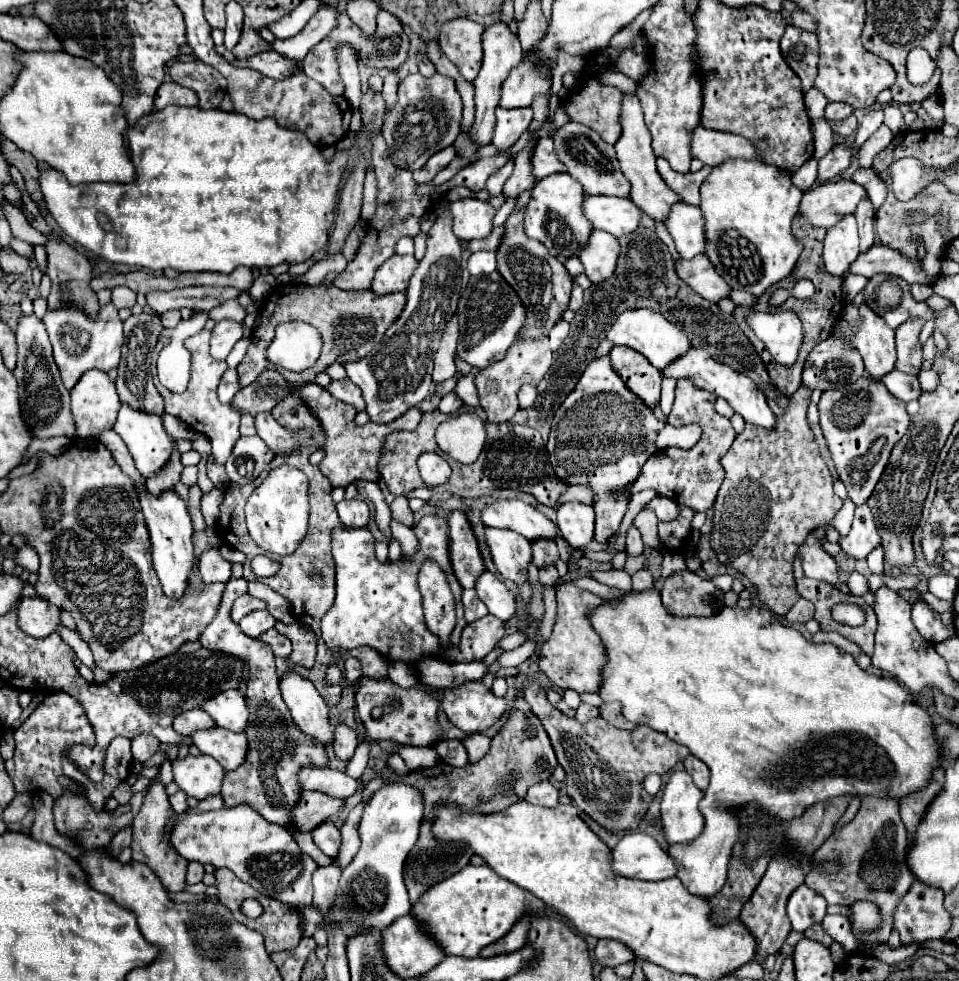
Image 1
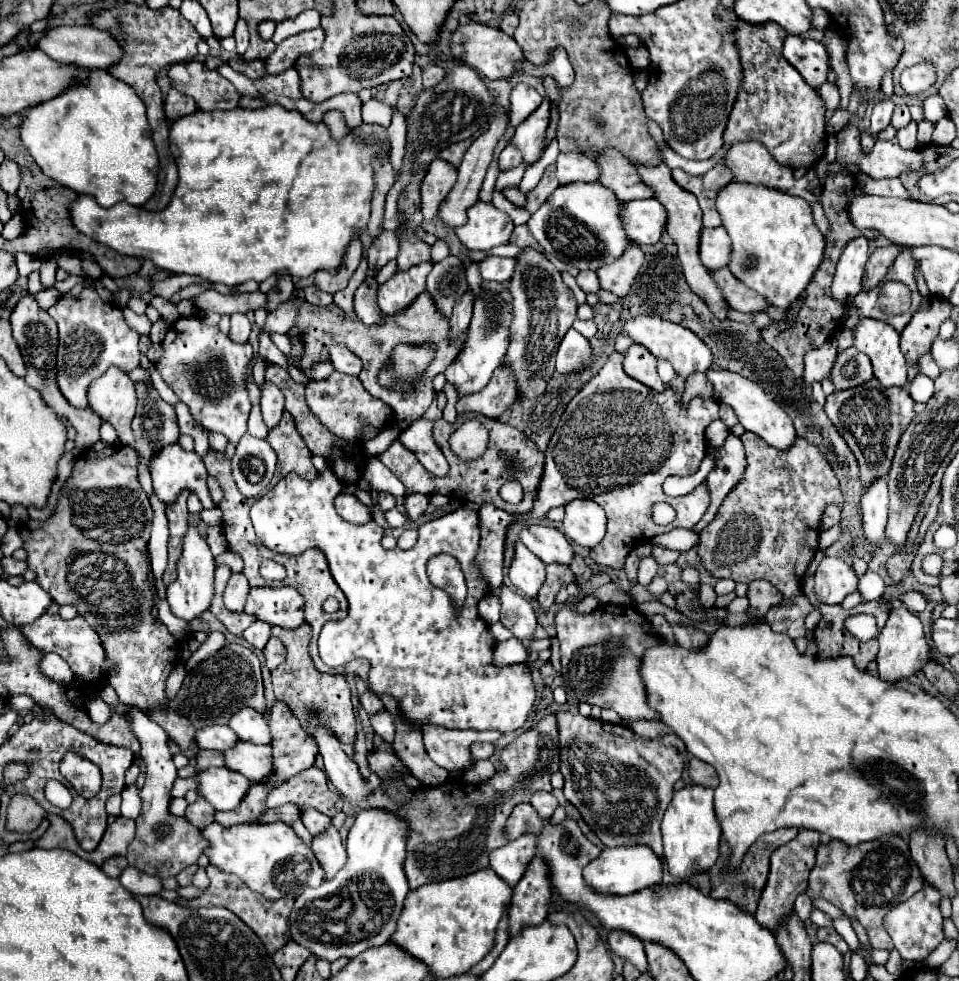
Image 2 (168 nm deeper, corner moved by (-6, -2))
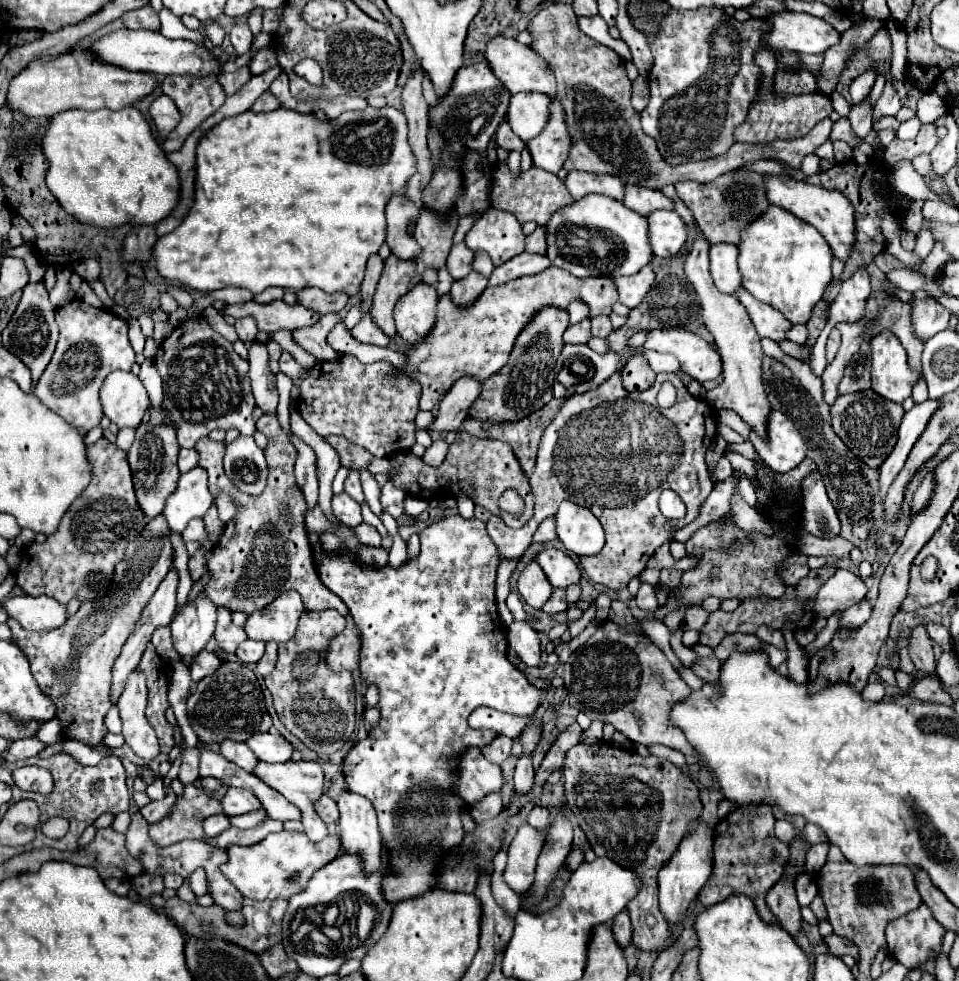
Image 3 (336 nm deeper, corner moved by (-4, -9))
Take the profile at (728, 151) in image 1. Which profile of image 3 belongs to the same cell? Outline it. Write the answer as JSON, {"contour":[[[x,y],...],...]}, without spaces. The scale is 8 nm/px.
{"contour":[[[767,175],[767,197],[773,205],[779,205],[791,211],[805,223],[819,229],[819,233],[825,237],[825,241],[833,249],[833,255],[839,261],[847,263],[851,247],[855,245],[855,207],[851,207],[851,201],[841,191],[809,185],[809,183],[787,179],[787,177]]]}

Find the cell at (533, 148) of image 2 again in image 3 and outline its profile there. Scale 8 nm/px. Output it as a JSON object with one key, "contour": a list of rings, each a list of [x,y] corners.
{"contour":[[[559,101],[551,103],[549,123],[545,125],[541,135],[527,141],[527,149],[531,151],[535,167],[541,167],[549,173],[557,173],[563,167],[571,149],[571,137]]]}

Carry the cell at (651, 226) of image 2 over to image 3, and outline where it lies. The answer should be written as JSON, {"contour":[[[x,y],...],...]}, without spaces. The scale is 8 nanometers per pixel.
{"contour":[[[653,211],[647,221],[651,247],[657,257],[673,257],[685,247],[689,239],[687,225],[675,211]]]}

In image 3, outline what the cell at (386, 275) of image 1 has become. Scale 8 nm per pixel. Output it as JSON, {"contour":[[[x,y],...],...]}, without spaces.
{"contour":[[[427,283],[417,285],[403,299],[399,299],[395,305],[395,325],[397,335],[407,345],[413,347],[431,333],[431,327],[435,325],[437,301],[437,291]]]}

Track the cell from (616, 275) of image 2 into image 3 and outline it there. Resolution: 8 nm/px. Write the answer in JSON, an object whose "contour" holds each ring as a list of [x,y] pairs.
{"contour":[[[651,265],[643,267],[639,273],[635,273],[631,277],[615,279],[617,289],[619,289],[619,301],[631,309],[637,307],[643,301],[643,297],[647,295],[647,291],[651,289],[653,281],[655,281],[655,273],[653,273]]]}

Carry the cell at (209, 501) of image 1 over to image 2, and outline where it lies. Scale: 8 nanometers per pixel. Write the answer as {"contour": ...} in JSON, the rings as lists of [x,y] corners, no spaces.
{"contour":[[[179,442],[161,448],[161,452],[149,460],[149,472],[153,490],[165,504],[173,502],[177,494],[187,488],[199,496],[203,508],[215,508],[205,484],[207,470],[203,460],[195,452],[185,452]]]}

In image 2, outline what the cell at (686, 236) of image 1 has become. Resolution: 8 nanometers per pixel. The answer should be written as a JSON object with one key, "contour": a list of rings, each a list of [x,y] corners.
{"contour":[[[723,226],[717,228],[703,228],[701,230],[701,246],[699,256],[705,268],[723,268],[729,262],[729,236]]]}

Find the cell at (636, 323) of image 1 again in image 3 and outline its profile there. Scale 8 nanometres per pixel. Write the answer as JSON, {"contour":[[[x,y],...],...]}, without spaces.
{"contour":[[[653,329],[647,333],[643,347],[675,355],[681,363],[681,371],[699,383],[717,379],[723,373],[723,363],[715,345],[685,329]]]}

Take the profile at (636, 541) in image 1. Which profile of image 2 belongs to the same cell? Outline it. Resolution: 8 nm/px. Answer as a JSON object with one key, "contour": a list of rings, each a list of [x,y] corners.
{"contour":[[[653,556],[641,558],[639,572],[637,572],[637,582],[641,582],[643,586],[647,586],[653,580],[655,574],[657,574],[657,562],[655,562],[655,558]]]}

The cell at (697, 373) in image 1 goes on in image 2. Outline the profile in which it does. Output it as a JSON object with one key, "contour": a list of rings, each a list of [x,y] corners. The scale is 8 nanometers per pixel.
{"contour":[[[709,370],[705,376],[713,384],[713,388],[715,388],[715,398],[719,402],[729,404],[735,410],[735,414],[737,414],[739,422],[745,426],[745,430],[761,436],[767,444],[771,444],[777,450],[787,450],[793,444],[797,434],[795,434],[791,418],[757,384],[753,384],[751,380],[745,380],[743,376],[739,376],[735,372],[725,372],[725,370]]]}

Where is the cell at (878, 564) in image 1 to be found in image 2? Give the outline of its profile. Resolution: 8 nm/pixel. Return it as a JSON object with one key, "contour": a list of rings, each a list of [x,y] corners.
{"contour":[[[891,608],[889,610],[887,624],[879,632],[877,640],[879,640],[877,666],[879,666],[879,676],[883,680],[897,682],[897,680],[903,680],[903,678],[911,678],[911,676],[917,676],[927,662],[931,662],[931,660],[937,662],[933,658],[929,646],[927,646],[921,620],[917,618],[917,614],[909,612],[907,608]]]}

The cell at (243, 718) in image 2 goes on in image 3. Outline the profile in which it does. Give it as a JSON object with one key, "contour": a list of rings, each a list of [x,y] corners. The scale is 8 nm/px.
{"contour":[[[259,733],[253,735],[247,745],[265,763],[287,763],[293,755],[293,745],[283,735]]]}

